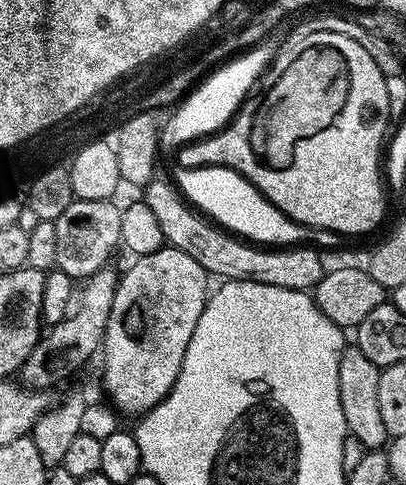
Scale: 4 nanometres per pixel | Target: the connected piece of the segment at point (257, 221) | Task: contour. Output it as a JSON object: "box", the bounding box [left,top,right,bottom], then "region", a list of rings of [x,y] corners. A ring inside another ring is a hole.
{"box":[173,165,345,248],"region":[[[210,165],[191,168],[178,167],[174,173],[173,179],[178,190],[193,207],[222,228],[254,244],[288,247],[295,244],[312,243],[314,246],[323,248],[337,247],[345,241],[344,236],[337,231],[306,226],[289,218],[279,207],[275,207],[264,198],[243,175],[229,167],[212,167]]]}

